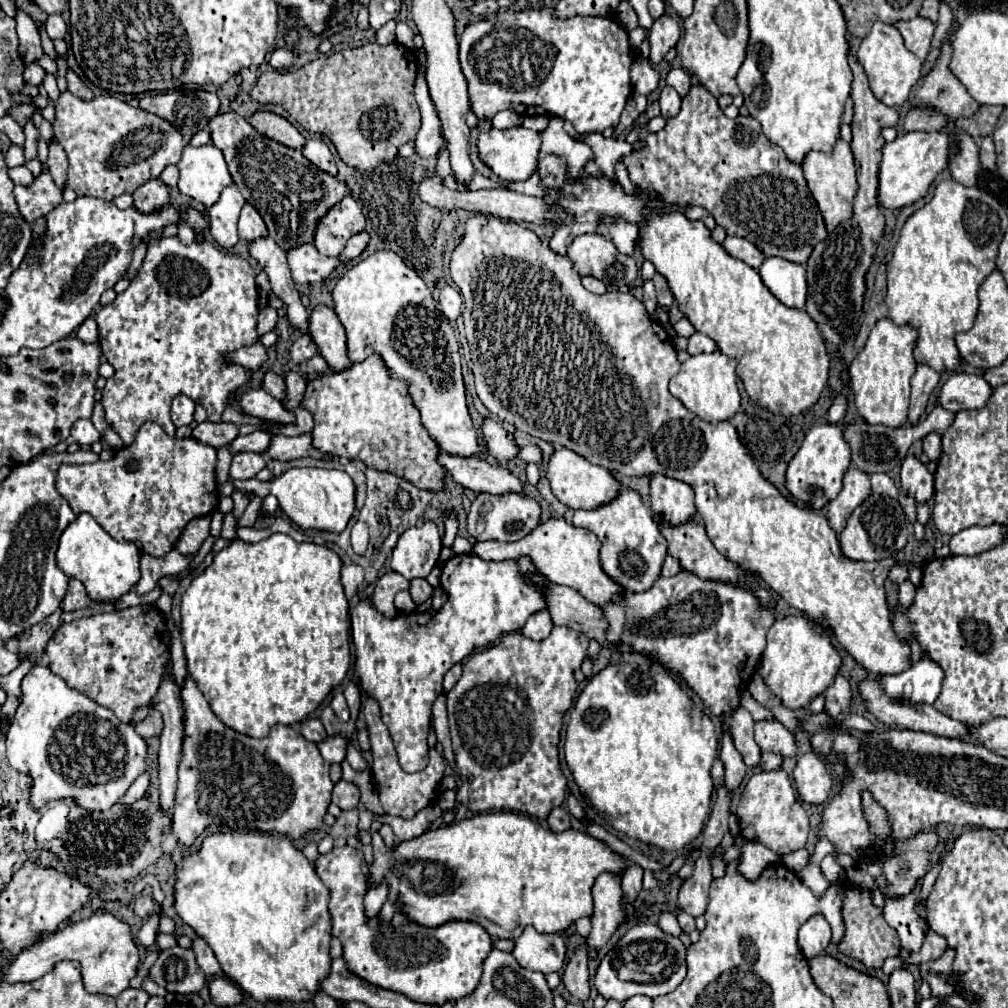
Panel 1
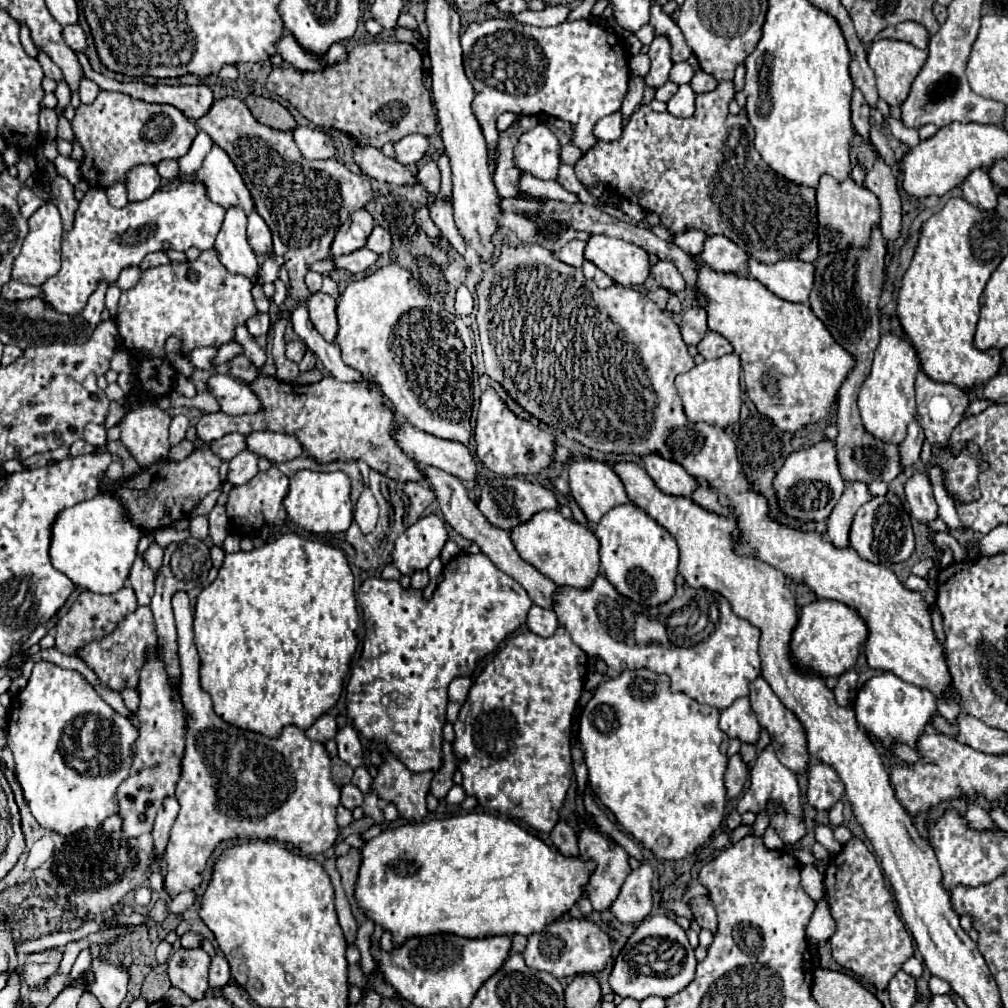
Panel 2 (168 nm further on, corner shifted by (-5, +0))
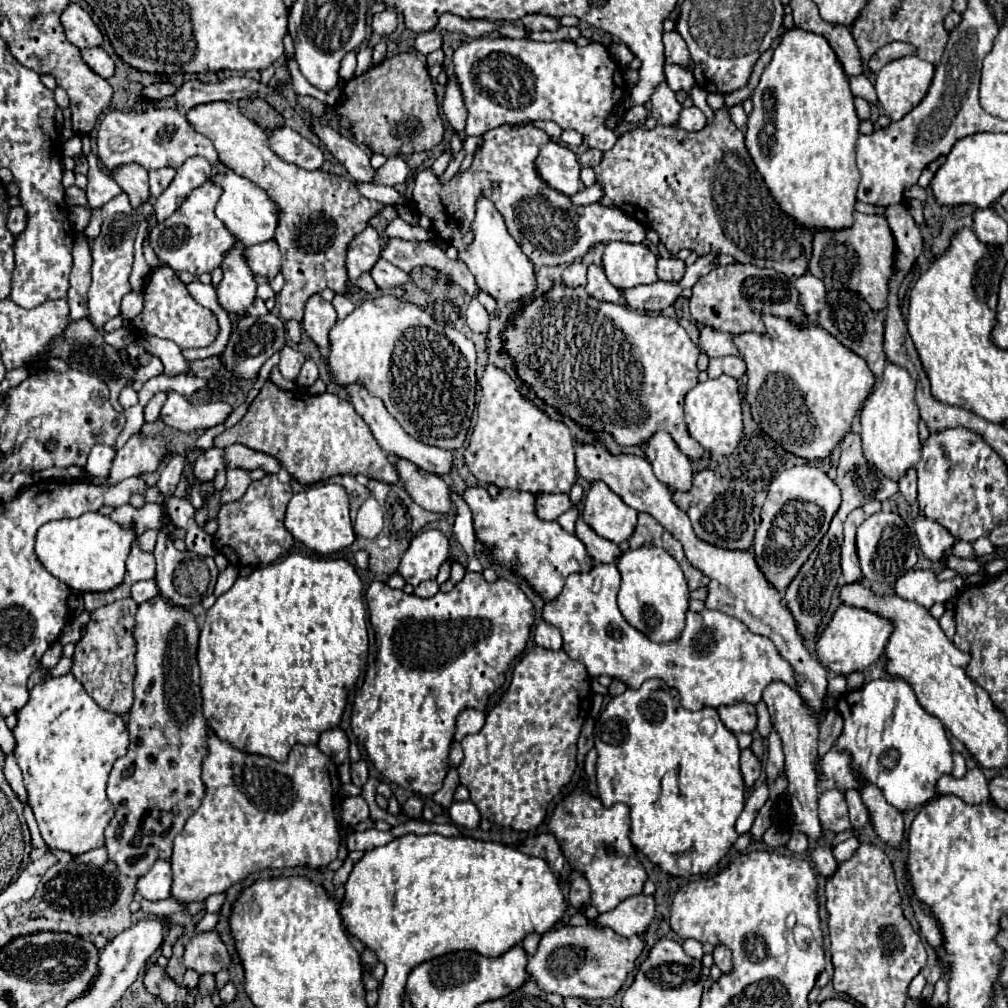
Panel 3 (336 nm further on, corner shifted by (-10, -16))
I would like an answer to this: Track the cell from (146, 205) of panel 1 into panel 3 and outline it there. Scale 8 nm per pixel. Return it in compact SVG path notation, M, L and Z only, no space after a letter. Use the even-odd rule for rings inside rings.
M126 164L122 168L118 168L118 172L114 172L112 176L116 180L116 184L124 190L124 194L128 194L132 208L138 212L150 198L150 188L148 188L148 172L138 166L138 164Z

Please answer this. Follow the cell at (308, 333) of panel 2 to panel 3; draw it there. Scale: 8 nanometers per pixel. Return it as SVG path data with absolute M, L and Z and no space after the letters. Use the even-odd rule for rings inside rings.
M346 384L344 386L346 394L350 396L350 402L354 404L356 412L364 418L364 422L370 426L374 438L378 440L380 448L394 456L394 458L404 458L412 464L416 464L418 468L422 468L424 472L430 472L430 474L436 474L436 476L444 476L444 474L450 474L452 470L452 452L450 450L442 450L442 448L434 448L434 446L428 446L428 444L422 444L420 440L412 438L410 434L404 432L404 428L398 424L398 420L394 420L394 416L390 416L390 412L386 410L386 406L382 404L382 400L378 400L376 396L372 396L362 384Z

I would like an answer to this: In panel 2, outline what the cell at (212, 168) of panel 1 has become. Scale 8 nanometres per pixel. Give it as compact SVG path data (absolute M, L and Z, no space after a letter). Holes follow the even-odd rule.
M213 146L211 152L205 156L201 170L193 176L183 176L183 182L189 180L201 180L207 186L211 202L223 208L239 206L247 216L255 210L249 188L245 186L241 174L223 148Z

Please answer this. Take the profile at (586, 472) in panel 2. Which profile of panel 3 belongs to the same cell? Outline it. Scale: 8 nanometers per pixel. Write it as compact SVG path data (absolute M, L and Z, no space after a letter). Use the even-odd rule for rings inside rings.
M592 482L586 494L582 518L602 538L614 544L622 544L632 536L636 528L638 512L626 506L622 498L610 492L606 484Z

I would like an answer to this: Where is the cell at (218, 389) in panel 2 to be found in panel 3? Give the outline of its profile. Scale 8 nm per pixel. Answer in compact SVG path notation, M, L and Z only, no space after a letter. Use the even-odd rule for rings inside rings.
M166 392L168 398L162 406L160 418L180 430L180 432L196 432L196 430L208 430L218 424L224 424L228 416L232 414L232 406L218 398L218 400L206 400L206 402L190 402L178 392Z

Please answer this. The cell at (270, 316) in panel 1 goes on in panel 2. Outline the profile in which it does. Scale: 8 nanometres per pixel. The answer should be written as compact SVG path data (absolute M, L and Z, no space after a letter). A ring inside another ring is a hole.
M257 312L255 316L251 316L251 318L245 322L245 326L247 326L247 330L249 330L249 334L251 334L253 338L259 338L259 336L265 336L265 334L269 332L269 328L271 328L271 318L269 318L269 314Z

